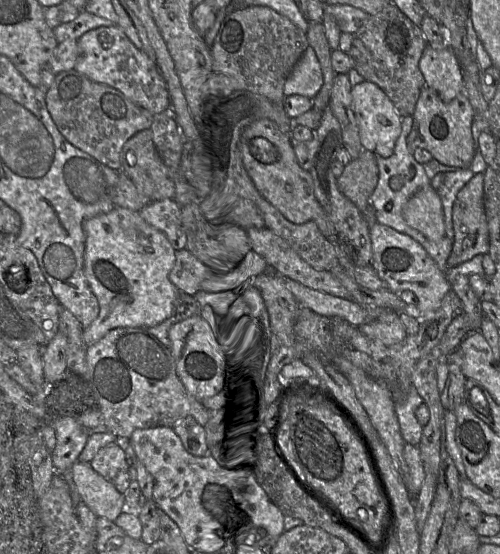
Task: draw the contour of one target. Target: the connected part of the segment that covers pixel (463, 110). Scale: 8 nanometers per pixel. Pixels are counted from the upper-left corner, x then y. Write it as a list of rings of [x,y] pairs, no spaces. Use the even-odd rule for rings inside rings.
[[[426,86],[421,91],[412,118],[413,127],[407,137],[407,147],[412,155],[416,149],[427,150],[433,159],[444,166],[470,168],[476,144],[473,138],[473,111],[464,92],[446,103],[435,90]]]

